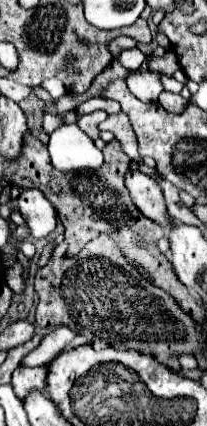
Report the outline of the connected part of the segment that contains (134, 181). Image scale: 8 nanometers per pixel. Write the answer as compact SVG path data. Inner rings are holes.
M129 171L125 175L125 187L131 193L131 199L135 203L135 207L147 217L157 221L163 227L169 227L173 221L167 215L165 209L165 201L163 201L163 193L159 189L159 185L155 183L155 179L151 179L149 175L141 173L141 171Z

